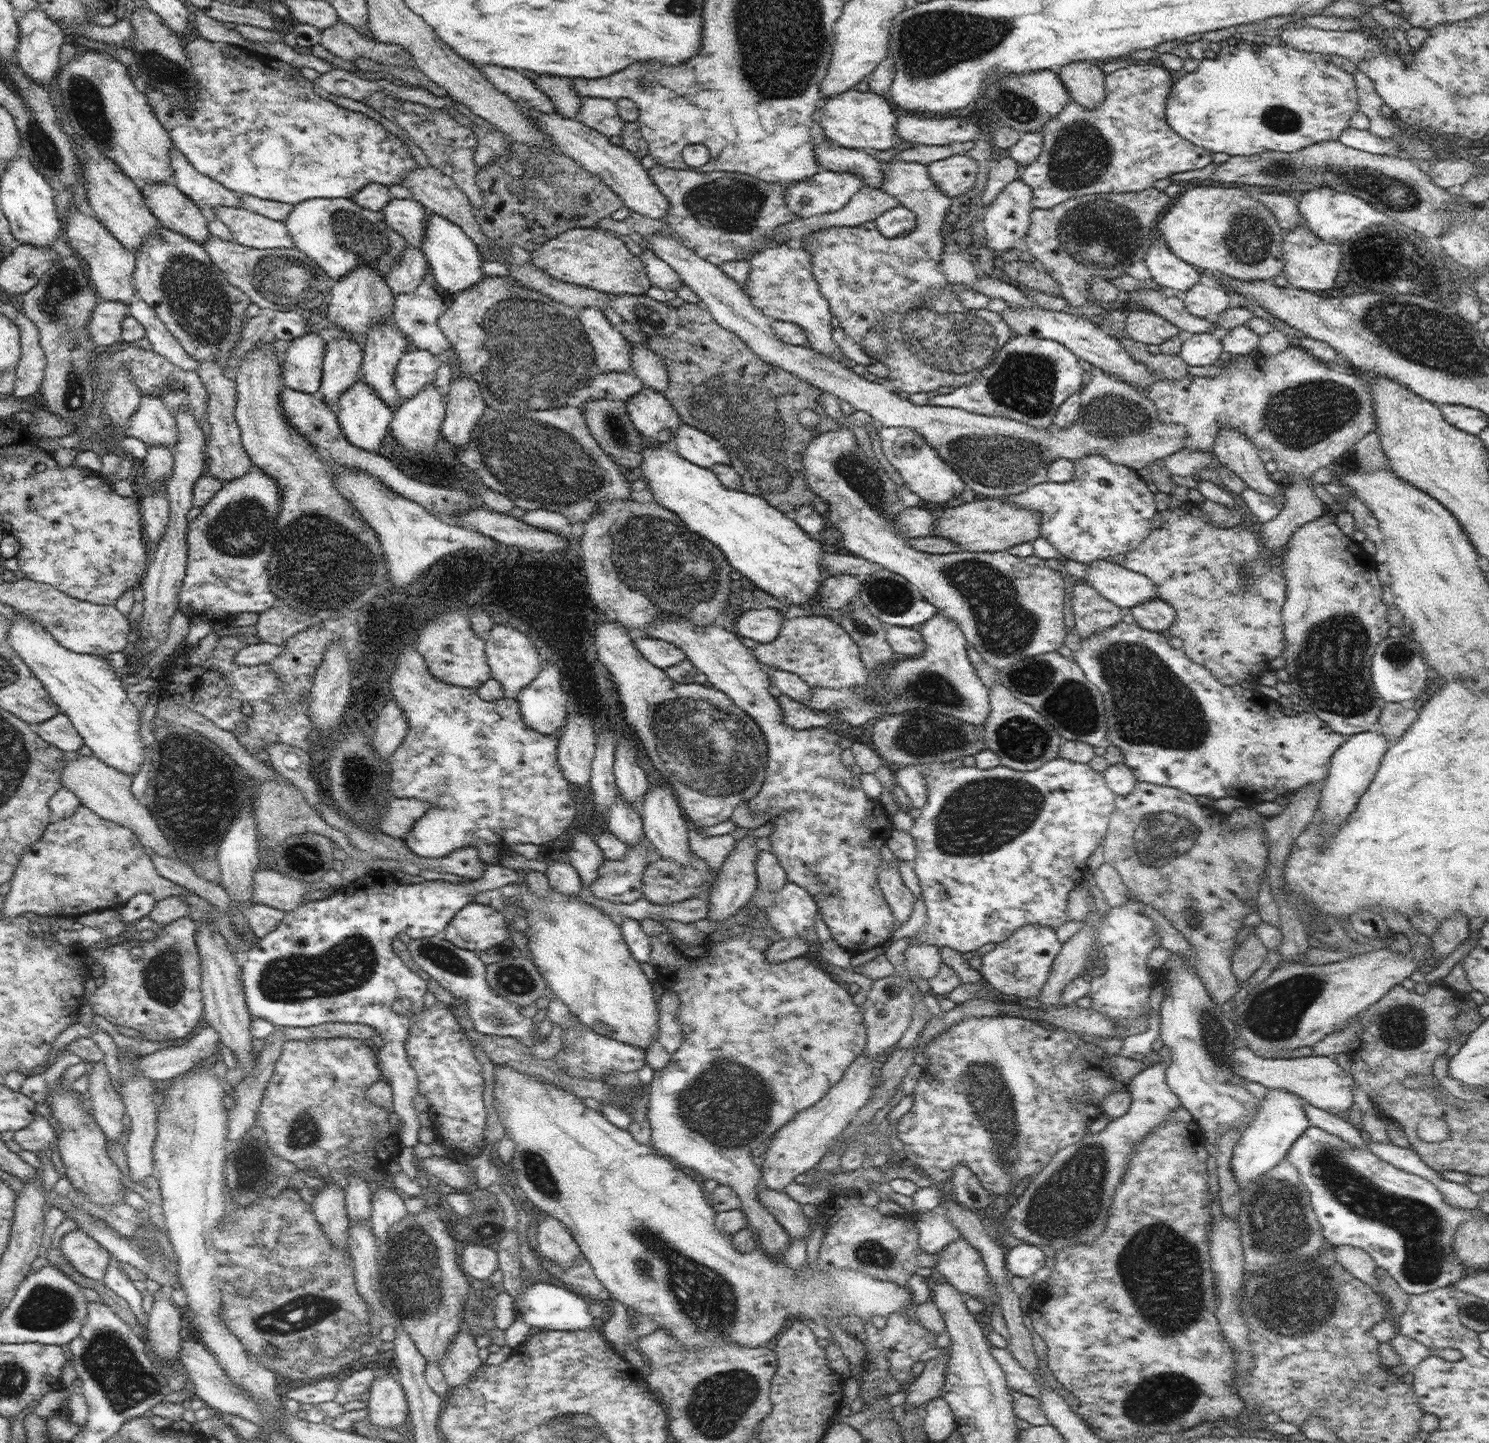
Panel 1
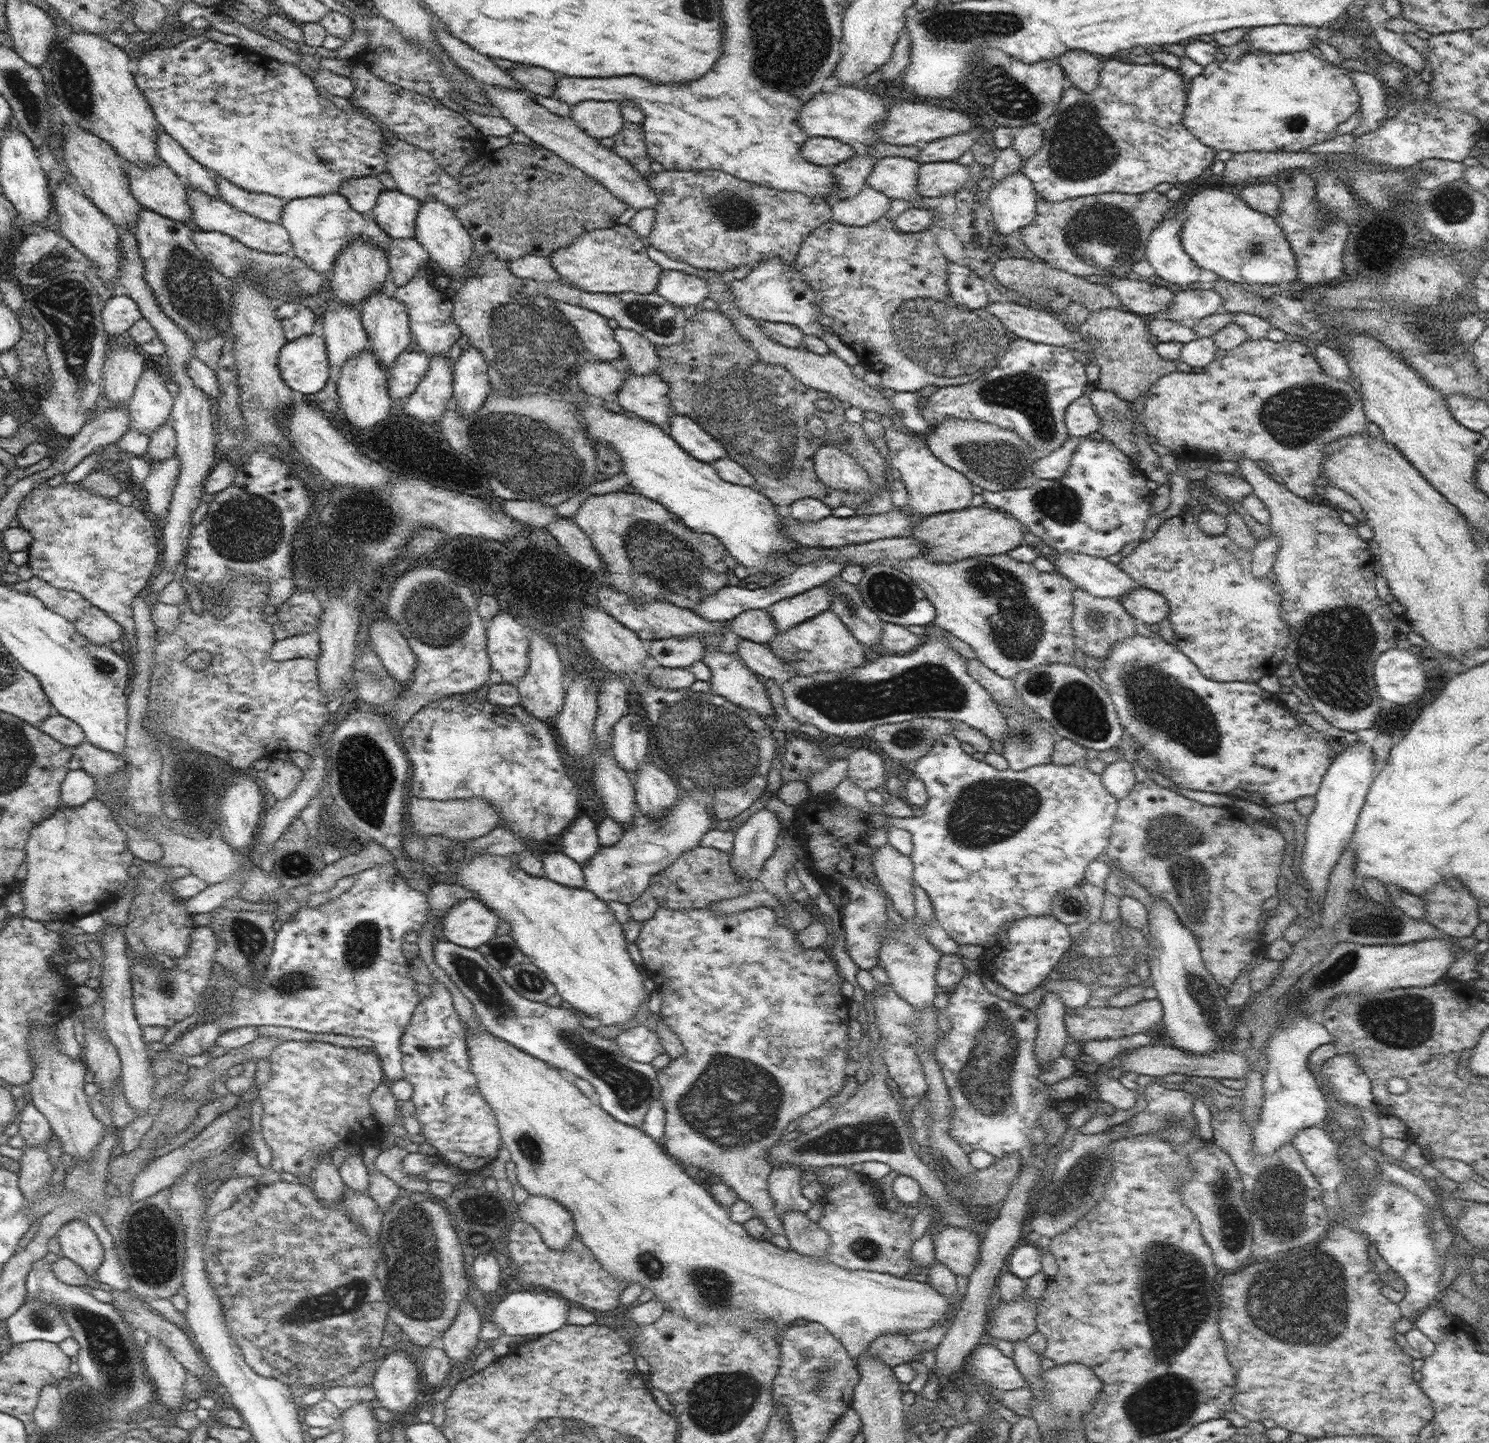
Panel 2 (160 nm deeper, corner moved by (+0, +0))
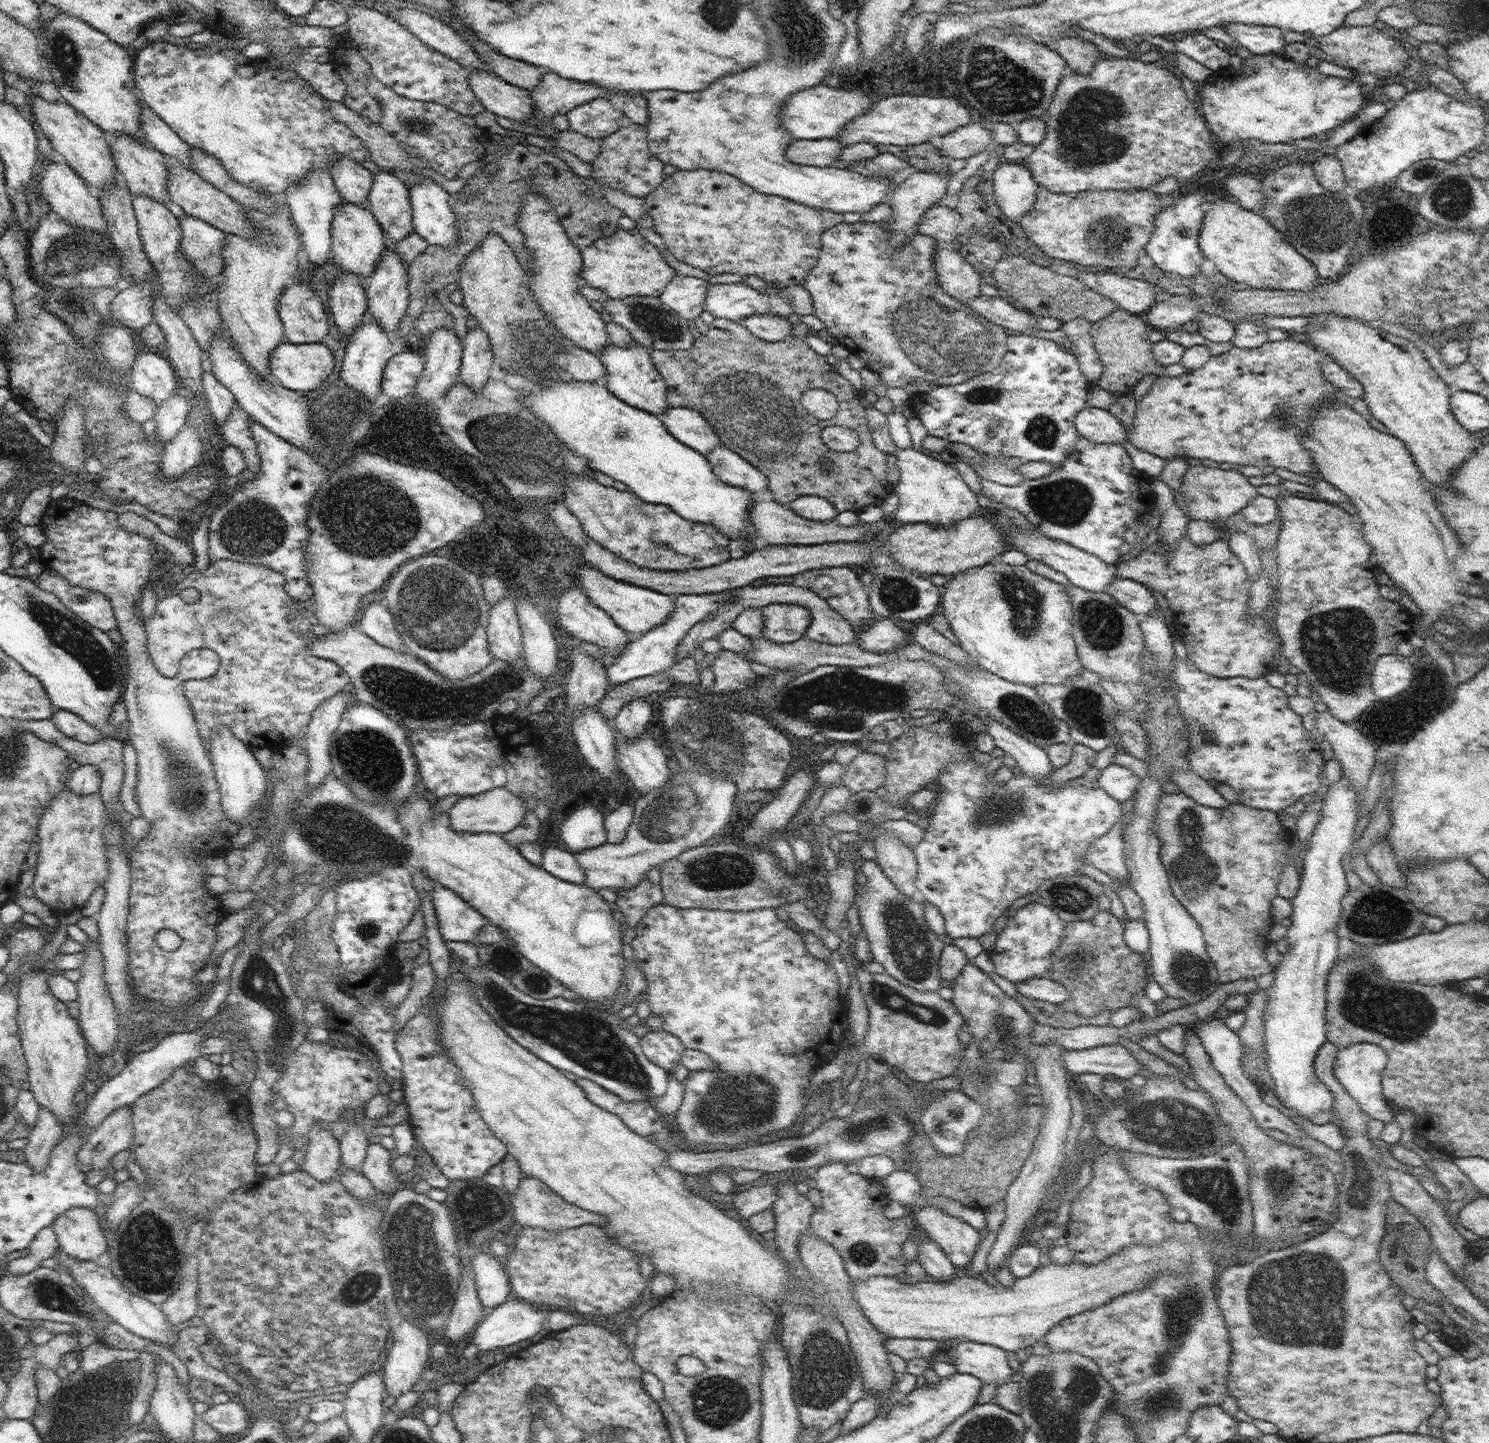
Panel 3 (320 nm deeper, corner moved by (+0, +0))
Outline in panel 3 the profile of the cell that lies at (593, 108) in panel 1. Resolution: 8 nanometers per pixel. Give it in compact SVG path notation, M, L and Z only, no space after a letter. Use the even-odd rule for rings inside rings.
M606 97L593 98L566 114L572 130L594 140L616 132L624 116L623 111L614 109Z

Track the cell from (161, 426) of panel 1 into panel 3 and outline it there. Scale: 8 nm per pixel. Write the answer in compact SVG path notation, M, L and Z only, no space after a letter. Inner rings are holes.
M156 350L138 354L128 376L130 389L151 398L157 406L175 392L178 384L172 363Z

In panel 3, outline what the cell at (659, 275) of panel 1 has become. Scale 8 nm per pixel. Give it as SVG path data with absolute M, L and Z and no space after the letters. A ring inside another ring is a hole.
M676 274L659 297L680 316L699 322L708 288L710 284L700 278Z

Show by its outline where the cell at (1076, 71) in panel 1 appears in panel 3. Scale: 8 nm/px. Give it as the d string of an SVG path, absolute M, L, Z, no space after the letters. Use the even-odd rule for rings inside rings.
M1078 35L1060 37L1053 47L1067 62L1068 69L1085 75L1091 73L1100 54L1096 45Z

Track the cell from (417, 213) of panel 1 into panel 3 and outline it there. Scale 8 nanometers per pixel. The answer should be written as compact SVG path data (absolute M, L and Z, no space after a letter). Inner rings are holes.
M378 172L369 192L368 209L380 223L388 247L415 232L409 188L388 172Z

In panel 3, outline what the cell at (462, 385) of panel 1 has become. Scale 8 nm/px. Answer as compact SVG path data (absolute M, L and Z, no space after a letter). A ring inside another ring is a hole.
M480 326L468 330L463 343L460 381L479 391L489 379L490 366L494 361L490 339Z

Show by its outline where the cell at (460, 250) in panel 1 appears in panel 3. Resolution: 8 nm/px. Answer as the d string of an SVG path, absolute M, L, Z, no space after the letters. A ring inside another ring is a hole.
M429 177L422 178L416 186L409 188L410 203L412 204L413 227L416 233L429 245L447 247L459 241L459 228L453 212L453 197Z

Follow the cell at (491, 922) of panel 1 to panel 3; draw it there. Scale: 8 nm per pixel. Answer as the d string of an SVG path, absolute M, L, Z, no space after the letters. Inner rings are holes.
M436 884L430 893L443 938L475 944L487 918L449 888Z

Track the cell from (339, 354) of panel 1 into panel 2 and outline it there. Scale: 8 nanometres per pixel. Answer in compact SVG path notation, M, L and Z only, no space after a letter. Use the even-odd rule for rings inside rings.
M338 300L329 302L324 316L324 334L330 366L342 366L350 357L369 346L361 308Z

